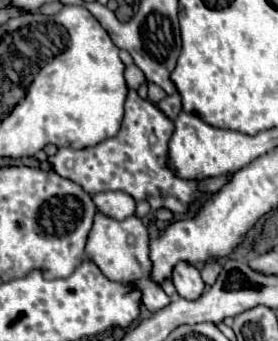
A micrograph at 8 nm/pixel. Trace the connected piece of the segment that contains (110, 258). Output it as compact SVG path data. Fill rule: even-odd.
M97 211L85 251L87 255L93 255L93 261L101 267L101 271L105 271L105 275L109 275L109 279L117 279L121 283L141 283L141 287L145 287L143 305L151 313L157 313L159 309L169 305L171 299L165 295L165 291L145 279L145 275L149 275L149 231L145 231L145 225L139 217L127 217L123 221L117 221ZM129 237L133 237L133 245L129 245Z

